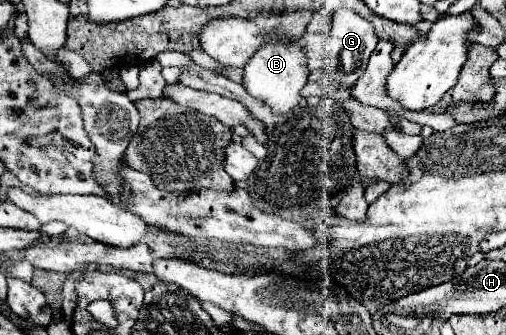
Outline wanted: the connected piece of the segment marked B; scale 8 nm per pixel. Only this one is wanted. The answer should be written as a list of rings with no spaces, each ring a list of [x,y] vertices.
[[[271,40],[269,44],[263,44],[251,56],[251,60],[243,66],[241,84],[249,92],[249,96],[267,104],[271,108],[271,112],[287,114],[305,104],[305,100],[301,96],[301,88],[307,84],[307,74],[309,74],[309,70],[305,66],[305,54],[301,52],[299,46],[295,46],[291,42]]]

